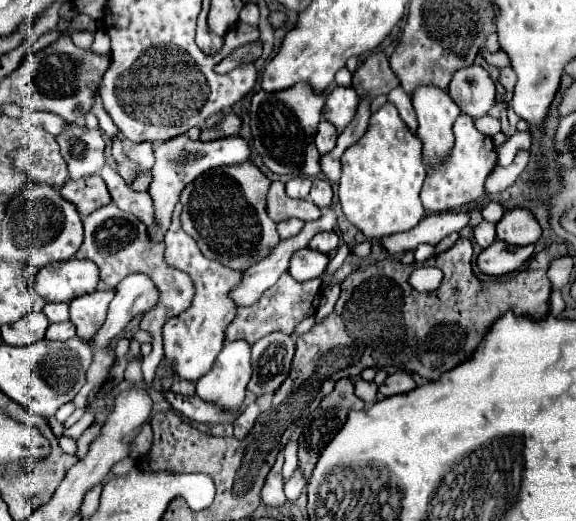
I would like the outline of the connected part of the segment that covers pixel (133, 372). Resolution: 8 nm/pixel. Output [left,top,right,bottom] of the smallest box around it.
[125,361,143,385]

